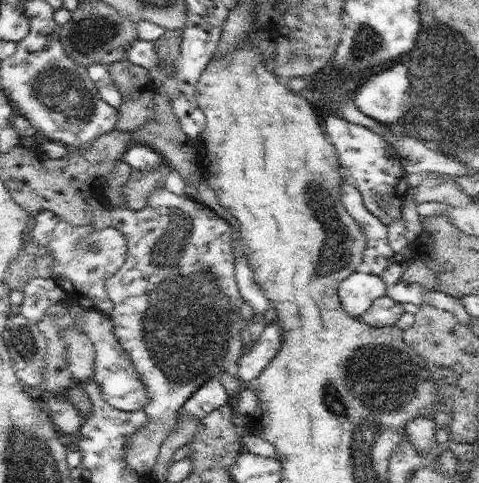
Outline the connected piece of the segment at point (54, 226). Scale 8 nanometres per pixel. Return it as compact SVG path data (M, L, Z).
M48 210L37 215L32 231L28 233L36 243L51 250L51 277L62 287L68 298L91 311L99 311L106 316L112 313L114 306L105 284L116 274L127 257L127 240L120 230L112 225L96 230L92 223L72 226Z

